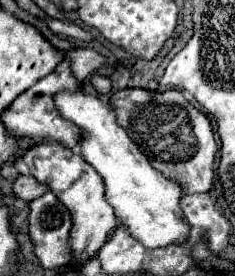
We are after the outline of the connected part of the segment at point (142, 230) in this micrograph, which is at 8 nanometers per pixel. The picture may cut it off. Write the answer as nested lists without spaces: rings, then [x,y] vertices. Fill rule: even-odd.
[[[83,88],[57,94],[55,104],[63,118],[85,130],[81,140],[81,156],[103,178],[105,200],[113,206],[117,220],[127,228],[127,232],[147,248],[185,244],[191,226],[179,206],[181,188],[149,164],[147,156],[141,154],[127,132],[119,128],[113,108],[105,106],[97,94],[87,94]]]

